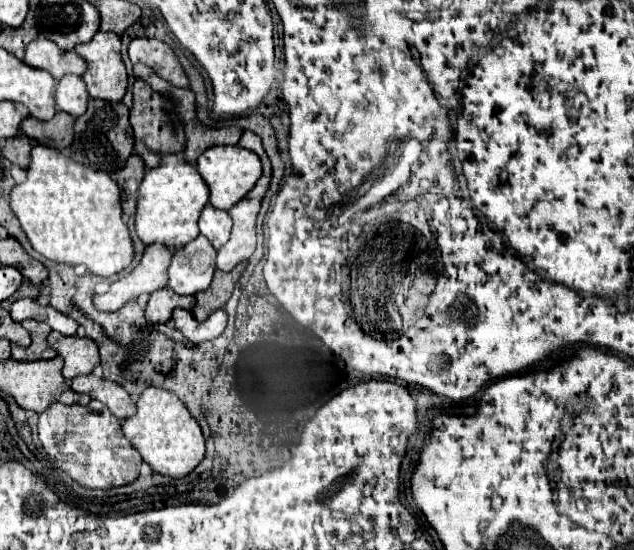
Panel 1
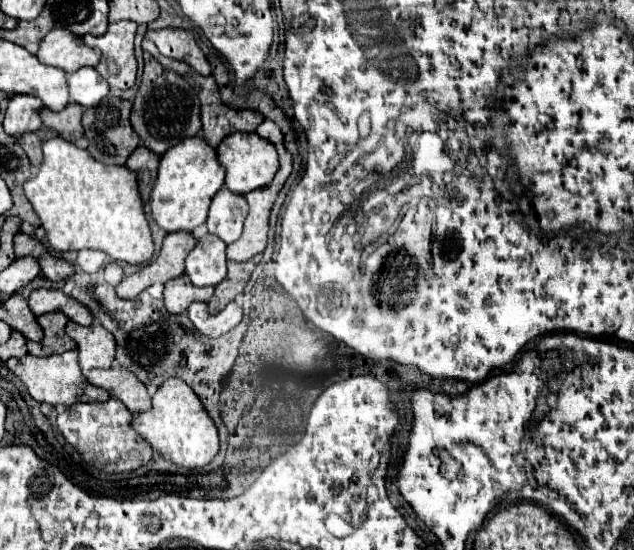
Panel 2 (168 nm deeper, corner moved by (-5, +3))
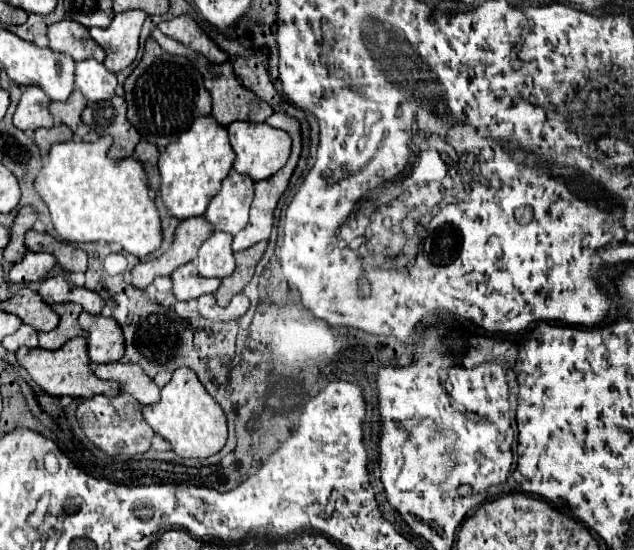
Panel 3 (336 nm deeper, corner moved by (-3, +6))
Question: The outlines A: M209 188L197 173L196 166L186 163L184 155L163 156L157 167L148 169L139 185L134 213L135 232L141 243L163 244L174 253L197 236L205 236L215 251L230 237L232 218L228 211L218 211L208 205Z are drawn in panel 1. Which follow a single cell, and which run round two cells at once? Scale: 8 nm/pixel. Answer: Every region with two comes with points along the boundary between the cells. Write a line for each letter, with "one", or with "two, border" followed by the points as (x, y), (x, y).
A: two, border (207, 205), (200, 211), (197, 219), (197, 227), (200, 234)

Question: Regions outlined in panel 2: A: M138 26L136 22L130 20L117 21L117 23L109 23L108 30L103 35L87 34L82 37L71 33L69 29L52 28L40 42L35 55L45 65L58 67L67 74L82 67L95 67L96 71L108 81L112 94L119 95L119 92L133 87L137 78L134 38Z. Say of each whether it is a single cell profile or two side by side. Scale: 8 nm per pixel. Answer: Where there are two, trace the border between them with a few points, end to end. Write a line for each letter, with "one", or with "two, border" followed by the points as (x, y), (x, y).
A: two, border (82, 37), (81, 40), (87, 46), (95, 47), (100, 53), (96, 67)

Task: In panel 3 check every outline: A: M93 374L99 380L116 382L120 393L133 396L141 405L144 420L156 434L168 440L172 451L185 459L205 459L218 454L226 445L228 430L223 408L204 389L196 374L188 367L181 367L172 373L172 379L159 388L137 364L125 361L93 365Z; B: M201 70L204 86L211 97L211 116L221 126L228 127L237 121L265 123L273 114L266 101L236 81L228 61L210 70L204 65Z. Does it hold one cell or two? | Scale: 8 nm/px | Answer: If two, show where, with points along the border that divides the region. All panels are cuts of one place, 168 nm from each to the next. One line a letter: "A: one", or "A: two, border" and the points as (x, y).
A: two, border (161, 389), (157, 401), (141, 407)
B: one

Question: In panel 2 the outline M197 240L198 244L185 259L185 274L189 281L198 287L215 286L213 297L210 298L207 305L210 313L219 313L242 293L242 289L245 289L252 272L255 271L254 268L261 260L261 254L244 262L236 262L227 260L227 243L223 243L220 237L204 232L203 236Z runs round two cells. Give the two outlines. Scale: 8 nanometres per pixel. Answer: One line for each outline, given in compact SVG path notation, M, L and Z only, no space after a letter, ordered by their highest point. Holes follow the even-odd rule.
M204 232L185 259L185 274L198 287L217 286L227 275L227 243Z
M261 254L244 262L227 260L227 275L215 286L213 297L207 302L210 313L219 313L242 293L260 260Z

